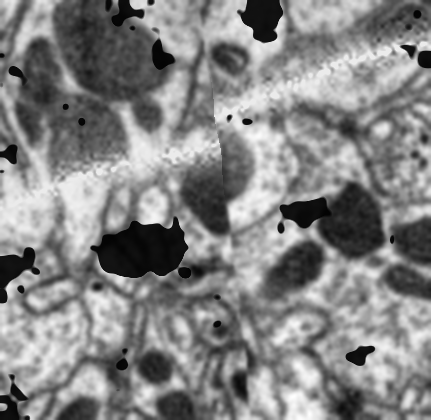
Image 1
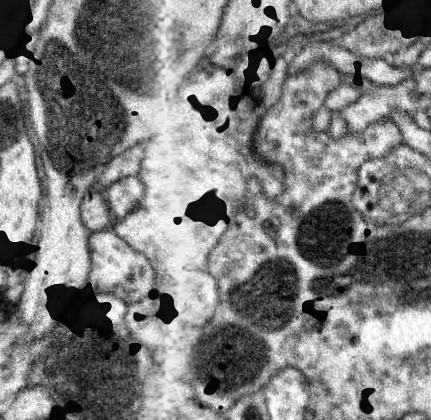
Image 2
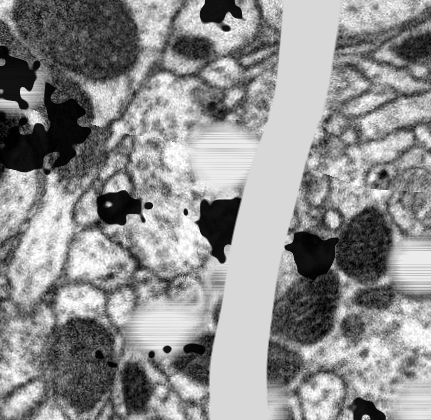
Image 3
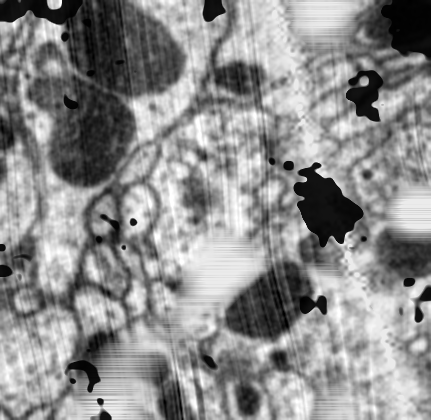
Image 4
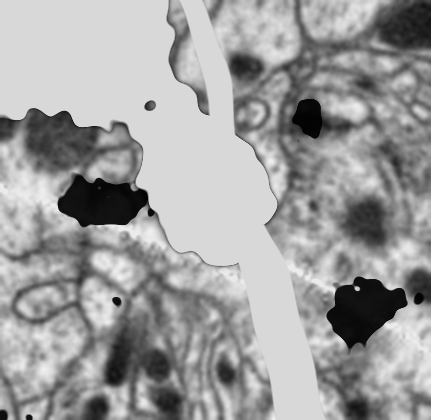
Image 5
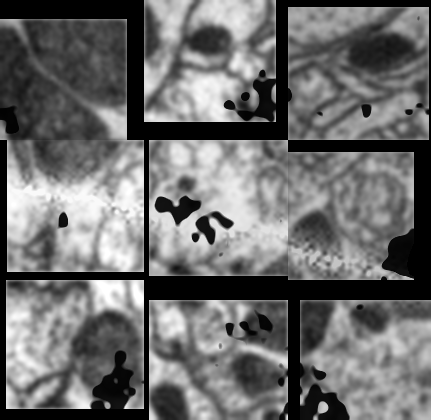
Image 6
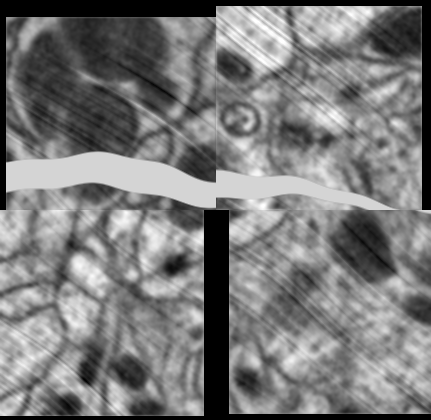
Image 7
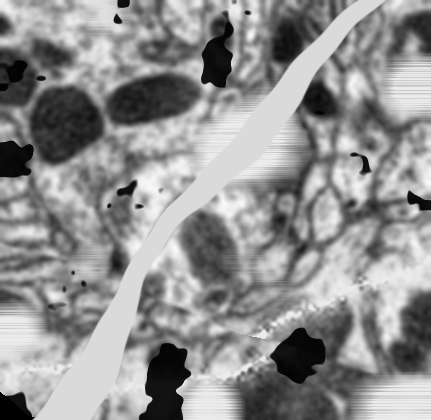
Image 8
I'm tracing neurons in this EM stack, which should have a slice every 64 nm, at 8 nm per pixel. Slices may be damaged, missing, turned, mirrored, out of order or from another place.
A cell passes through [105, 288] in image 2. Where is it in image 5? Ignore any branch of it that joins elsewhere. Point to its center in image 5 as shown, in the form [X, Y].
[129, 275]

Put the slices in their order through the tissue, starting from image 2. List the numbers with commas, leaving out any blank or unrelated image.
2, 3, 6, 4, 8, 1, 7, 5

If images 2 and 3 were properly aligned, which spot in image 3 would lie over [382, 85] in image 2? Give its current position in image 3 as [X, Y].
[406, 94]

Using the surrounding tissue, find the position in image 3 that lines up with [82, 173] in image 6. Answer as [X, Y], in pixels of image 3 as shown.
[82, 172]

